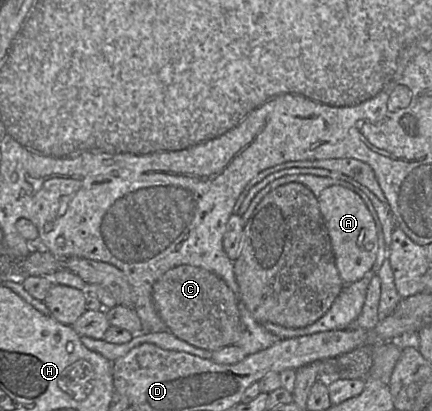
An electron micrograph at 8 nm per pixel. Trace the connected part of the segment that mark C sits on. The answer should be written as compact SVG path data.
M188 264L165 272L152 288L155 309L177 338L211 352L235 344L241 334L241 316L233 291L219 276Z

